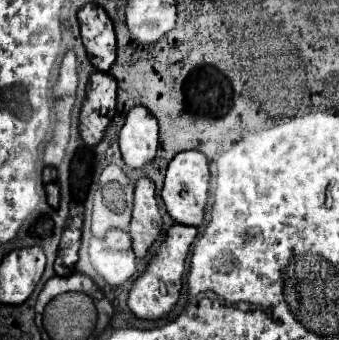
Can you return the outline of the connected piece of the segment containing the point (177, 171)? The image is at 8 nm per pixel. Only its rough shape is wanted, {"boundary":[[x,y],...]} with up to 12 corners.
{"boundary":[[179,152],[167,168],[163,202],[179,224],[199,226],[209,162]]}

